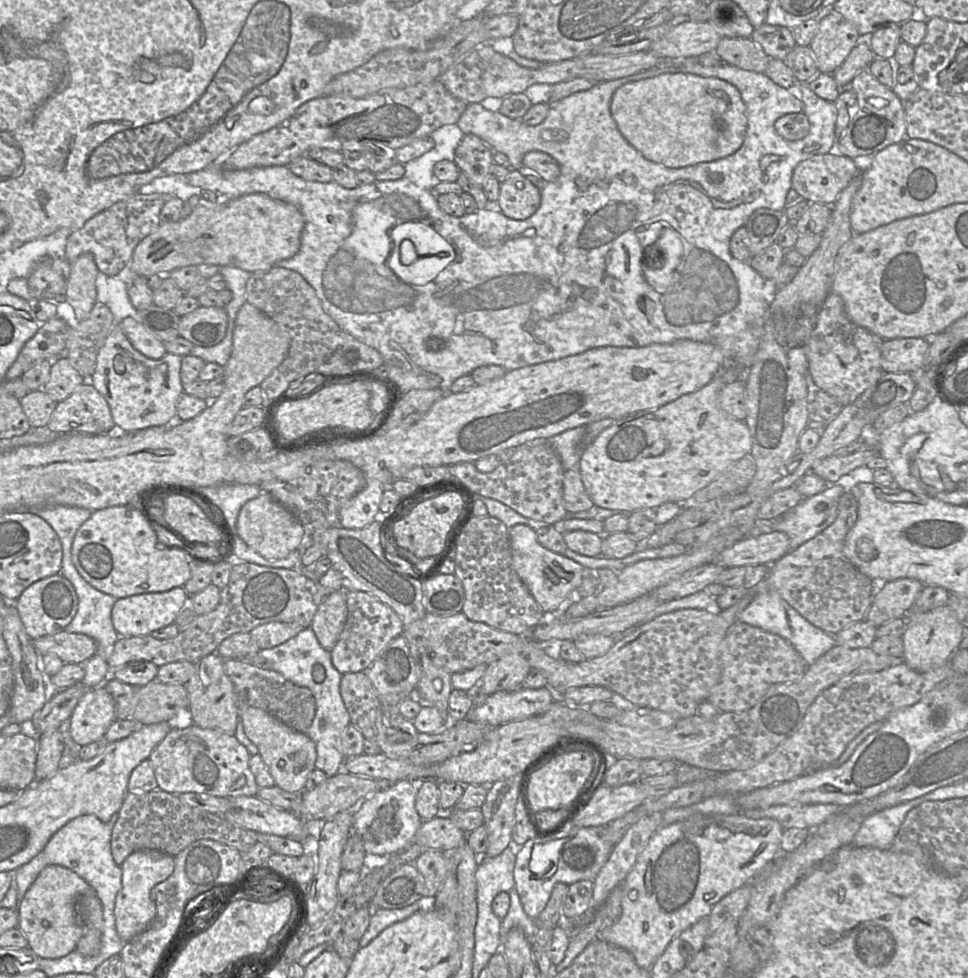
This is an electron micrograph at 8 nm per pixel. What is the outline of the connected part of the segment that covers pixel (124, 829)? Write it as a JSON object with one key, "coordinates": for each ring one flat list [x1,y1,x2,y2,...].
{"coordinates":[[159,789,144,793,127,793,112,829,111,853,117,865,139,850,156,850,171,856,178,855,191,843,210,839,247,852,257,843,257,833,229,823,223,816,192,808,181,802,177,795]]}

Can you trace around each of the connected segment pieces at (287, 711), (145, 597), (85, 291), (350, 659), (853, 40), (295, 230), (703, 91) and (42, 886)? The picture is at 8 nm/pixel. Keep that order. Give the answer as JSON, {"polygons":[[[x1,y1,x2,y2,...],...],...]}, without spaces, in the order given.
{"polygons":[[[225,659,224,669,234,686,238,716,240,708,260,708,293,730,307,732,316,714,316,701,308,688,292,683,277,671,260,668,242,660]],[[175,587,165,592,152,592,119,598,112,608,112,623,119,634,124,637,150,635,152,632,175,622,182,608,187,604,189,594,184,587]],[[90,253,80,255,70,265,66,302,73,307,78,322,88,317,97,302,96,278,99,272]],[[347,591,346,605,345,625,330,651,332,664,341,674,361,672,370,667,388,643,404,631,404,625,395,611,367,592]],[[832,8,826,10,809,45,818,71,833,74,861,40,862,36,850,21]],[[254,193,230,198,216,207,195,206,190,215,177,222,161,224,134,249,128,269,130,274,146,276,167,275,171,271,200,264,232,266,250,273,267,271,280,260,293,257,300,249,304,217,293,204]],[[663,73,626,83,613,94,611,115,626,141,647,160,668,168,711,162,735,153,742,145,747,116,737,87,716,77]],[[60,865,45,867,16,910,19,914,18,927,28,940,28,947,40,958,58,959,76,950,84,933,82,916,78,909,81,896,91,886,78,874]]]}

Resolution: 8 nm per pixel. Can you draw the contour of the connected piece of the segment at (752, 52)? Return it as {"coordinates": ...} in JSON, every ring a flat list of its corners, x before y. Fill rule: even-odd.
{"coordinates":[[722,37,714,53,724,63,760,73,765,71,770,59,751,37]]}

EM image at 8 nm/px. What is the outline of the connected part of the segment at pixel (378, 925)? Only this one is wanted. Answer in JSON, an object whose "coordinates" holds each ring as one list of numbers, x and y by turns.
{"coordinates":[[421,898,413,904,399,909,373,909,369,926,362,938,359,940,360,948,368,945,385,928,392,924,405,920,420,909,432,909,426,908,432,899,433,898]]}

